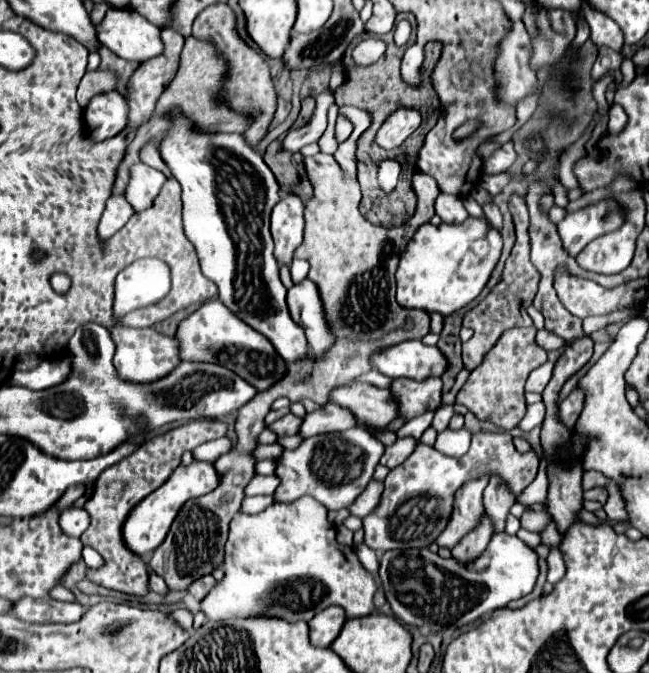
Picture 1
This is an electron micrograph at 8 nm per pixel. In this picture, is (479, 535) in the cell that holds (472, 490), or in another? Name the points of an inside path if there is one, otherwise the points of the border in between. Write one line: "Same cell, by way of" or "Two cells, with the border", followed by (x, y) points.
Two cells, with the border (451, 550), (481, 520), (481, 517), (484, 515), (484, 512)

